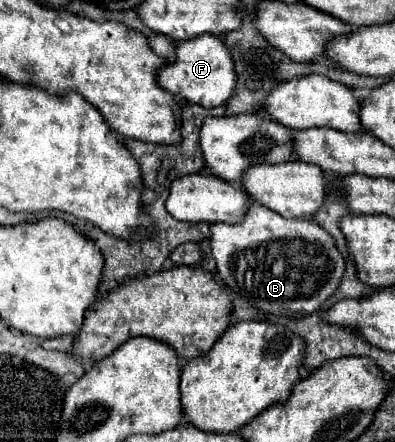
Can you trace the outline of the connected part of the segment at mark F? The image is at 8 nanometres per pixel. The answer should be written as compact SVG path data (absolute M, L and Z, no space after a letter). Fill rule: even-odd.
M196 36L196 40L176 42L176 60L170 60L170 64L158 72L158 84L162 84L170 94L204 108L224 106L234 94L236 82L234 58L218 36Z

